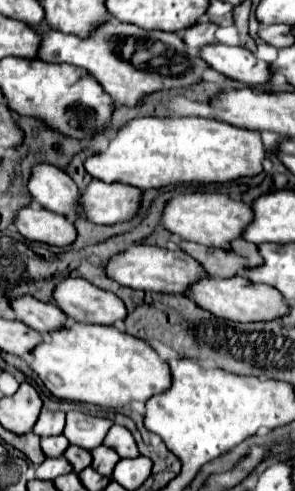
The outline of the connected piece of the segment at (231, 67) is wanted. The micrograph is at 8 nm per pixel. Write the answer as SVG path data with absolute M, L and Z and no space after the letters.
M211 43L199 49L199 57L215 71L243 85L253 87L269 79L269 65L265 61L255 59L255 55L245 47L229 47L223 43Z

